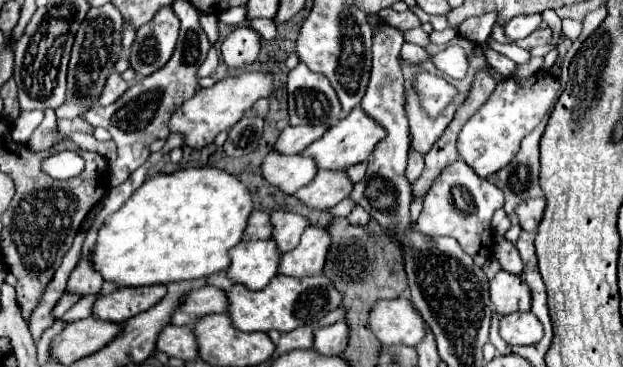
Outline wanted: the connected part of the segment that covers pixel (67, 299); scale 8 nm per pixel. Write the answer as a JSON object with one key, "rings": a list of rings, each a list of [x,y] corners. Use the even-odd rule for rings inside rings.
{"rings":[[[64,293],[54,307],[53,314],[55,319],[61,318],[79,299],[78,295]]]}

